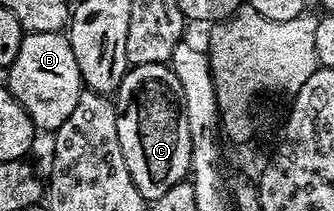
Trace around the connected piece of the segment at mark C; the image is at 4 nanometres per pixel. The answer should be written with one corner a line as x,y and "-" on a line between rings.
136,64
128,67
117,91
114,106
117,111
117,136
129,174
139,189
159,188
166,190
184,183
191,170
191,139
187,118
183,114
181,82
171,73
167,64

